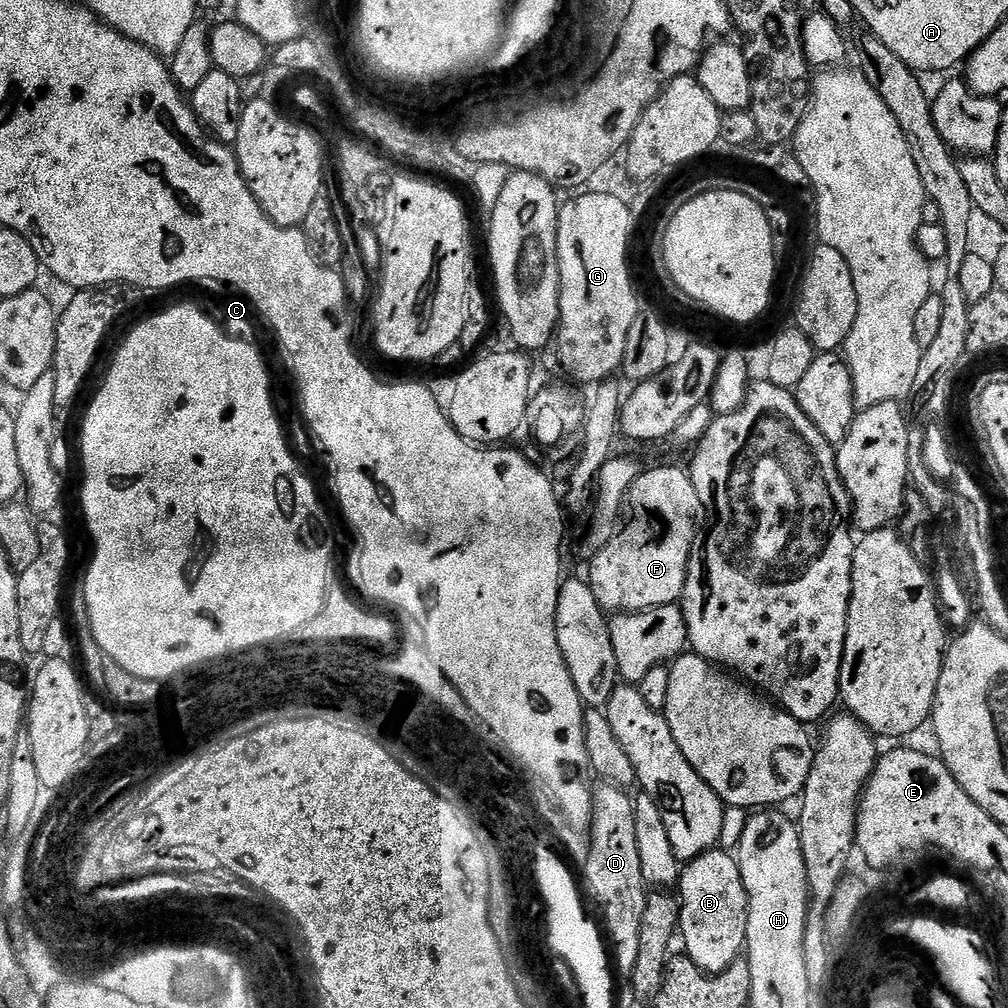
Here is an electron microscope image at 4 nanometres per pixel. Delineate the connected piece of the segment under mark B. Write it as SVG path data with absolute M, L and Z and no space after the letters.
M715 848L698 858L689 861L679 875L677 885L678 899L680 901L680 938L684 940L685 955L695 962L704 972L716 975L731 962L737 959L747 945L746 922L748 921L748 895L745 884L741 881L740 866L735 857L730 853Z

